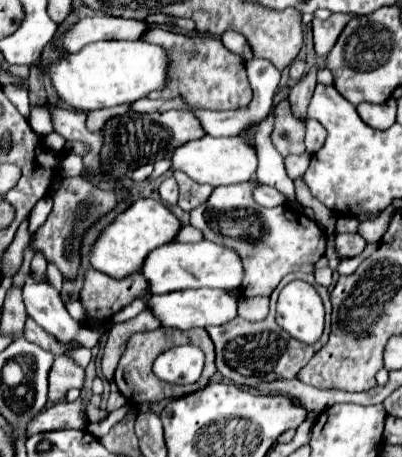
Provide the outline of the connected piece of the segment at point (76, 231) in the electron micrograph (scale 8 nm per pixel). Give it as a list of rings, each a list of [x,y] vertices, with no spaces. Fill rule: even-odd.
[[[67,177],[53,193],[53,211],[49,213],[47,221],[33,233],[31,249],[35,253],[41,253],[47,263],[57,265],[65,281],[75,281],[81,267],[81,243],[85,233],[115,207],[117,201],[111,191],[103,191],[83,177]]]

